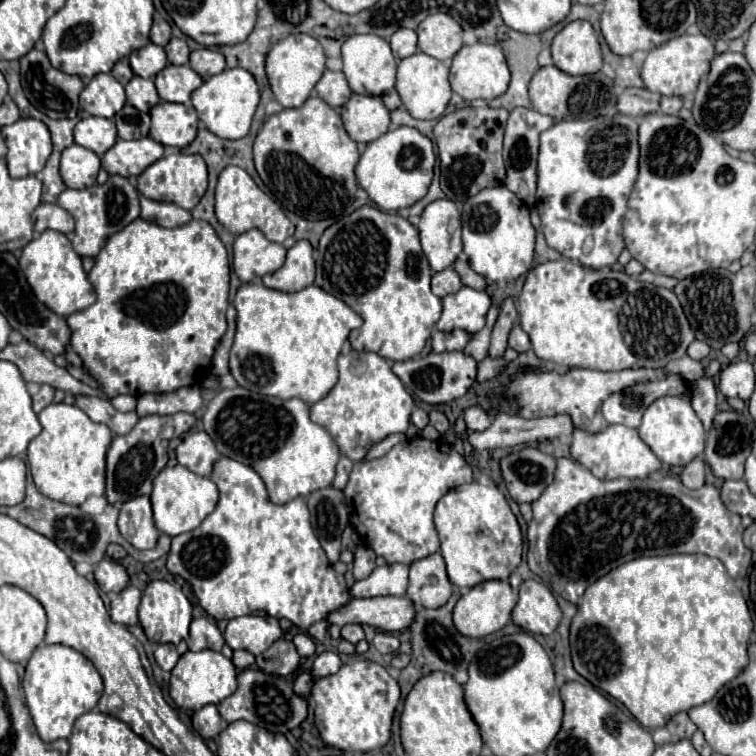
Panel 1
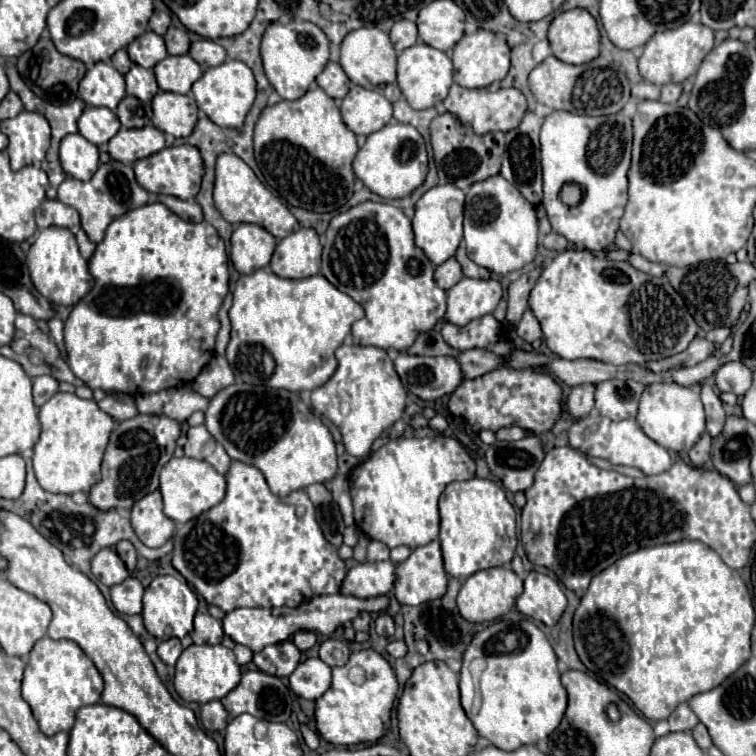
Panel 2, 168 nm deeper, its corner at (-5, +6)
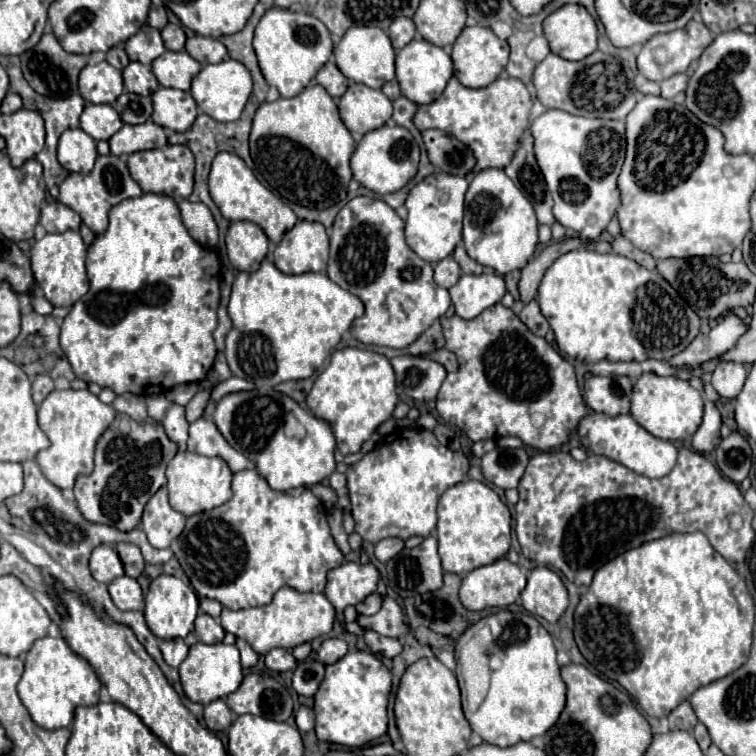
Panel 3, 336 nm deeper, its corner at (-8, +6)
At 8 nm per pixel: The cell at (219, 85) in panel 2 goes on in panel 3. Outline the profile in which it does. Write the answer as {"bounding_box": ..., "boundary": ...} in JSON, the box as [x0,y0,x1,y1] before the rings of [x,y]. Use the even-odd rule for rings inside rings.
{"bounding_box":[191,60,253,122],"boundary":[[[223,60],[219,64],[207,64],[201,68],[199,76],[195,76],[191,84],[191,96],[197,102],[200,113],[205,113],[219,122],[235,122],[239,120],[249,96],[253,90],[249,70],[237,60]]]}

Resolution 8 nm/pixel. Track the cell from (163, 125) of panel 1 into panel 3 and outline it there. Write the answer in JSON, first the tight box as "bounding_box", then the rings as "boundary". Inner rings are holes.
{"bounding_box":[153,88,197,132],"boundary":[[[157,88],[153,92],[153,122],[173,132],[187,132],[197,118],[197,104],[189,92]]]}

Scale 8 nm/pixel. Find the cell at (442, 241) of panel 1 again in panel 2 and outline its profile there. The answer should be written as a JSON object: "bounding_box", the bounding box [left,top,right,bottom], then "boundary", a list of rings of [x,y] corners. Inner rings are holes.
{"bounding_box":[412,184,464,264],"boundary":[[[438,184],[426,190],[414,208],[412,230],[414,242],[424,250],[432,264],[442,264],[454,256],[460,240],[462,240],[462,210],[464,210],[464,192],[454,184]]]}

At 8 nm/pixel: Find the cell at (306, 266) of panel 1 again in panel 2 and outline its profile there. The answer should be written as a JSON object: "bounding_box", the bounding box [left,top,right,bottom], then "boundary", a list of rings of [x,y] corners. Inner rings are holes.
{"bounding_box":[270,228,322,278],"boundary":[[[298,228],[276,244],[270,260],[274,274],[282,278],[306,278],[320,272],[322,244],[314,228]]]}

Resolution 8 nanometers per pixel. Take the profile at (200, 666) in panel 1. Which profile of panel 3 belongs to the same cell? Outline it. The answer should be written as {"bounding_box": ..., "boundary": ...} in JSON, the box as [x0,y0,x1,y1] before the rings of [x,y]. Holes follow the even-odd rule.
{"bounding_box":[179,642,243,706],"boundary":[[[197,642],[189,648],[187,658],[181,662],[179,674],[181,674],[181,684],[183,684],[185,696],[191,702],[199,702],[199,704],[207,706],[209,702],[225,698],[227,694],[231,694],[239,688],[239,684],[243,680],[239,650],[235,646],[227,646],[223,642],[219,642],[219,644]]]}

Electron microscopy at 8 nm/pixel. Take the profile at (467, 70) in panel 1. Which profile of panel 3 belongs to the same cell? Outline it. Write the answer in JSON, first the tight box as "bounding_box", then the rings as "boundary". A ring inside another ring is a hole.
{"bounding_box":[453,26,509,88],"boundary":[[[473,26],[473,28],[463,28],[461,36],[453,44],[453,64],[455,64],[455,76],[457,80],[467,86],[467,88],[483,88],[491,84],[493,80],[499,78],[499,74],[505,70],[509,62],[509,46],[505,40],[497,38],[491,28],[483,26]]]}

